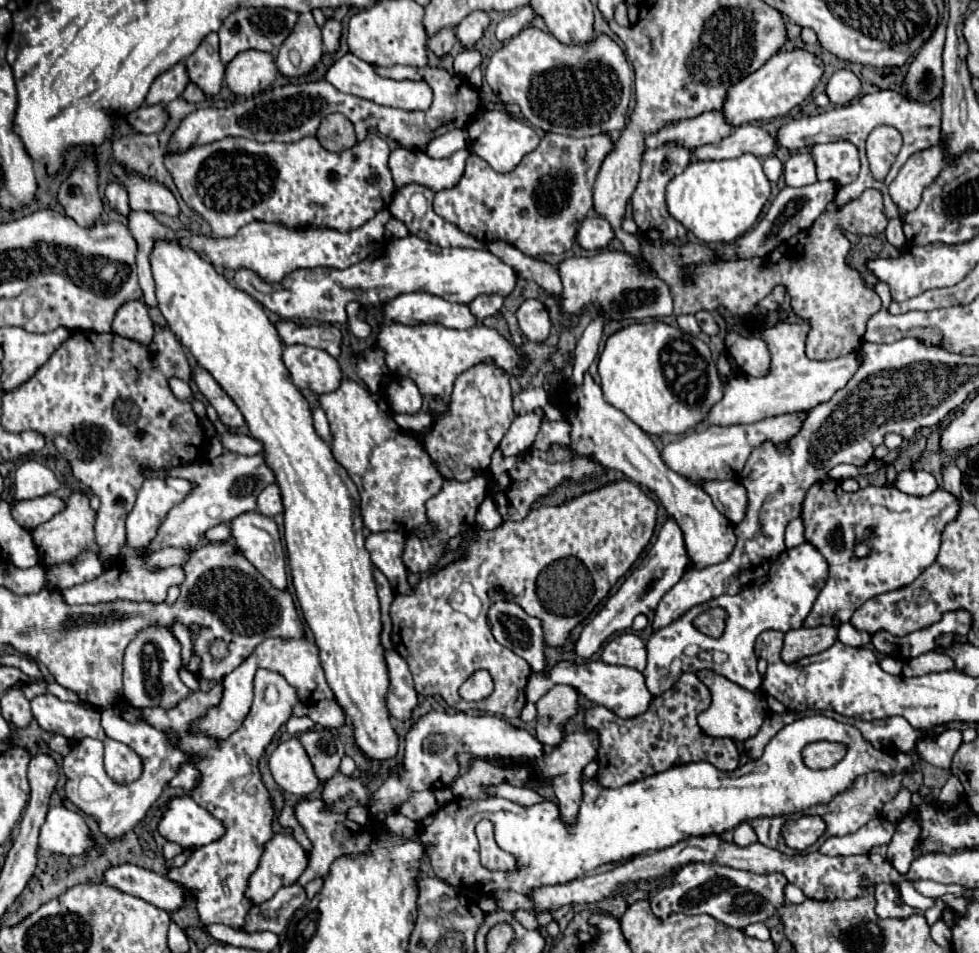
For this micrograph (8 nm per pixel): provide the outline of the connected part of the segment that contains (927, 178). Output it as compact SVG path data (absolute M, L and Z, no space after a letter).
M935 145L931 147L931 151L921 151L919 155L911 155L911 159L901 167L899 175L895 177L895 181L889 185L889 195L893 199L893 203L897 205L901 217L905 217L907 213L915 211L921 203L921 195L923 195L923 189L927 189L929 185L933 185L933 181L937 179L937 175L941 173L941 169L945 167L945 155L943 155L943 149L941 145Z

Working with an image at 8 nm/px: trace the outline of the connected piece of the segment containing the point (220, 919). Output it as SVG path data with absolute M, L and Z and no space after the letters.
M259 669L255 675L255 699L253 699L251 715L247 715L243 727L235 731L231 739L215 745L211 743L211 739L203 739L203 735L189 735L187 733L189 723L203 717L207 713L207 707L219 703L221 693L223 693L223 685L217 683L209 693L203 691L191 693L171 709L163 709L163 707L135 709L129 705L121 709L115 705L113 711L131 723L145 721L151 723L153 727L159 727L161 731L175 735L177 745L181 745L185 751L199 755L195 767L201 771L203 779L199 787L191 791L191 797L223 823L225 833L215 843L191 851L191 857L181 867L173 867L167 877L193 891L199 919L203 925L223 923L233 929L241 929L245 923L245 915L251 909L251 903L247 903L243 895L247 885L247 875L255 871L259 863L259 855L263 851L263 843L267 843L267 839L273 835L273 821L275 821L273 799L261 781L259 763L273 735L279 731L283 723L287 723L287 719L291 717L291 709L293 705L299 703L299 699L295 695L295 689L279 673Z

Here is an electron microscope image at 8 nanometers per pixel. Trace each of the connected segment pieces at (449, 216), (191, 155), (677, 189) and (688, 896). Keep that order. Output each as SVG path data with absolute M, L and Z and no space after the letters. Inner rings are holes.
M545 133L541 145L507 175L491 171L471 153L461 181L453 189L435 193L433 211L479 241L501 239L532 257L565 253L573 245L577 225L593 209L593 183L611 149L613 141L607 135L575 139Z
M369 131L365 141L343 153L327 153L315 137L303 137L295 143L259 143L245 137L227 137L203 147L193 147L183 155L165 155L165 167L173 177L183 201L199 213L215 237L233 237L253 221L279 223L287 229L321 227L341 233L353 231L373 219L393 201L393 179L387 167L389 145L381 135Z
M751 153L737 159L695 161L669 181L667 211L697 239L705 243L731 243L757 223L769 193L769 179L763 173L761 161Z
M691 863L679 869L671 887L661 889L651 899L651 909L659 919L667 919L671 913L685 915L711 915L733 929L745 929L753 923L765 923L773 917L779 907L787 903L785 899L787 879L779 873L771 875L751 875L749 871L739 871L723 865L703 865Z

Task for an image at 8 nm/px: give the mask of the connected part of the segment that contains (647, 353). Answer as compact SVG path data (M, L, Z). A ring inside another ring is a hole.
M661 321L637 323L611 335L599 355L599 377L605 401L623 411L635 425L649 435L685 435L701 425L711 407L723 399L723 383L717 373L717 363L707 343L683 333Z

